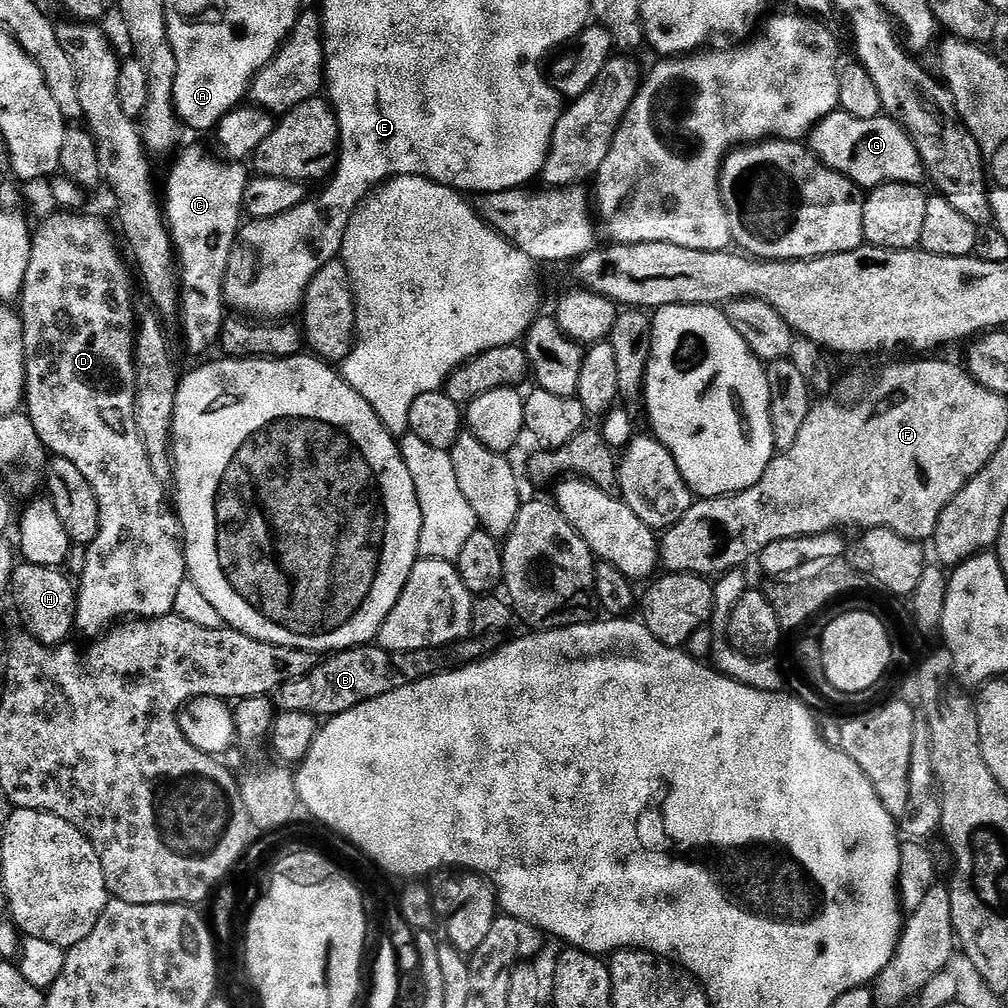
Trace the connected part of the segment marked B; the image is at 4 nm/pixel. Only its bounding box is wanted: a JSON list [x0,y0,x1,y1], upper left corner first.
[282,645,449,717]

